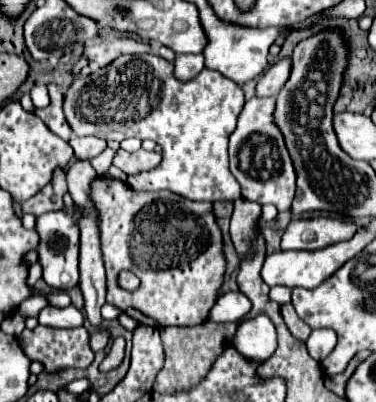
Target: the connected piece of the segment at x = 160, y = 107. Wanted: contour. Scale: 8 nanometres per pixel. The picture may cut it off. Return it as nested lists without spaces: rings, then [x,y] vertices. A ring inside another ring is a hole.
[[[141,54],[119,56],[87,78],[75,78],[65,92],[63,112],[77,136],[151,138],[163,148],[161,164],[133,178],[135,190],[171,190],[189,200],[233,202],[241,198],[241,188],[229,170],[227,144],[243,102],[241,86],[215,70],[203,70],[197,78],[181,82],[173,76],[171,62]],[[101,120],[107,120],[107,124],[101,124]]]

